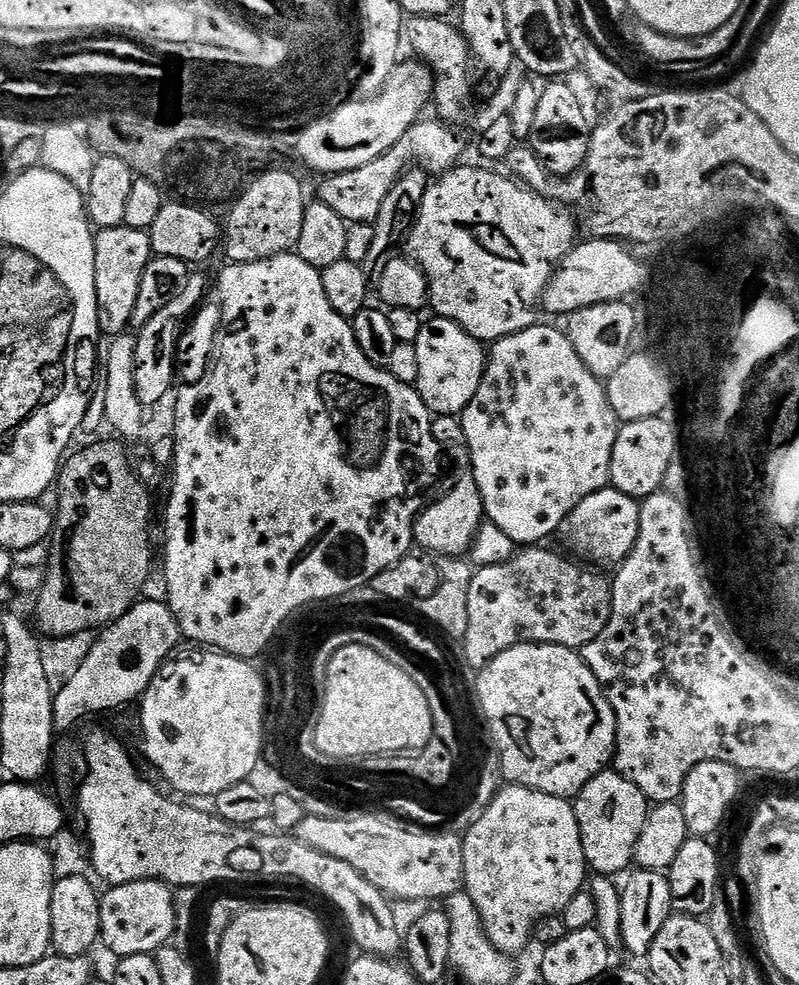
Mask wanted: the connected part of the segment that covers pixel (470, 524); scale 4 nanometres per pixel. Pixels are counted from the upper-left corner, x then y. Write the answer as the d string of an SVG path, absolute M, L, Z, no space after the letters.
M470 470L456 480L456 485L441 500L427 505L416 517L412 525L412 534L417 545L420 544L425 553L434 556L463 557L471 549L481 525L485 523L484 503L478 490L478 482Z

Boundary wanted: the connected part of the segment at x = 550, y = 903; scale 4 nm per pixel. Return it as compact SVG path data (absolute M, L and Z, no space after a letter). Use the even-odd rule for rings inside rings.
M512 784L504 786L497 791L495 798L490 802L490 806L486 810L486 814L482 814L482 818L478 818L478 822L474 822L474 826L470 826L470 830L463 833L464 838L464 887L463 891L467 892L468 897L474 902L474 906L478 910L478 914L484 923L484 932L490 938L490 942L499 952L505 956L515 957L515 952L520 952L527 946L528 940L533 939L538 922L542 922L551 916L559 916L565 910L566 906L570 906L570 902L580 892L585 891L586 881L590 876L590 869L584 851L582 850L582 838L580 837L580 827L578 826L578 818L576 810L571 799L555 796L554 794L542 794L533 788L523 788L521 784Z

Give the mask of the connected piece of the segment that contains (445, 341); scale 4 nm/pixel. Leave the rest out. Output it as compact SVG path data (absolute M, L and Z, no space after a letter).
M436 316L425 319L422 334L418 334L415 346L418 354L418 378L414 385L416 393L433 417L459 417L466 406L470 406L470 398L478 394L486 363L485 345L466 334L458 322Z

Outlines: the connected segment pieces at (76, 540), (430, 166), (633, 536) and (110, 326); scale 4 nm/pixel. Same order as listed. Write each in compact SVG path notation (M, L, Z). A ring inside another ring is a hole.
M111 439L88 444L81 452L73 451L63 461L58 473L60 509L57 507L54 512L50 537L52 553L46 561L47 576L43 591L60 592L64 600L72 596L72 604L76 607L75 627L80 630L108 626L127 614L141 599L140 591L147 586L148 575L152 572L152 496L147 486L132 473L132 464L124 449L127 447L119 439Z
M421 118L416 121L406 134L391 148L386 150L374 162L366 162L366 166L358 166L358 170L333 172L325 175L320 184L318 198L330 206L330 210L338 213L349 225L354 222L373 223L378 218L378 210L382 210L382 202L386 202L386 194L398 182L402 173L407 172L413 165L419 166L429 174L451 172L461 163L460 155L464 152L464 140L455 132L455 127L441 122L439 119Z
M611 486L598 490L578 506L574 506L572 513L564 519L562 537L577 552L577 557L596 564L612 564L619 566L625 558L634 550L634 542L638 538L640 529L640 504L626 494L622 494ZM588 559L588 560L587 560ZM596 563L596 564L595 564Z
M102 228L95 233L94 242L94 286L98 294L98 322L105 337L115 338L129 331L134 314L134 305L138 303L138 290L142 287L142 270L152 261L152 238L143 228Z

